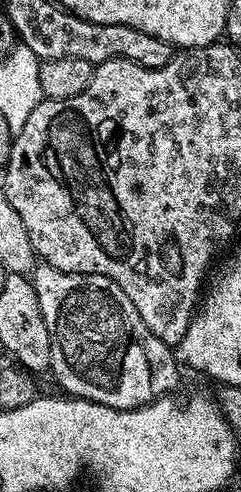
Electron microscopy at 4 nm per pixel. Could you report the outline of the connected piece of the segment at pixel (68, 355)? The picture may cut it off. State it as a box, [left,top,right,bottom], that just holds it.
[33,262,181,408]

